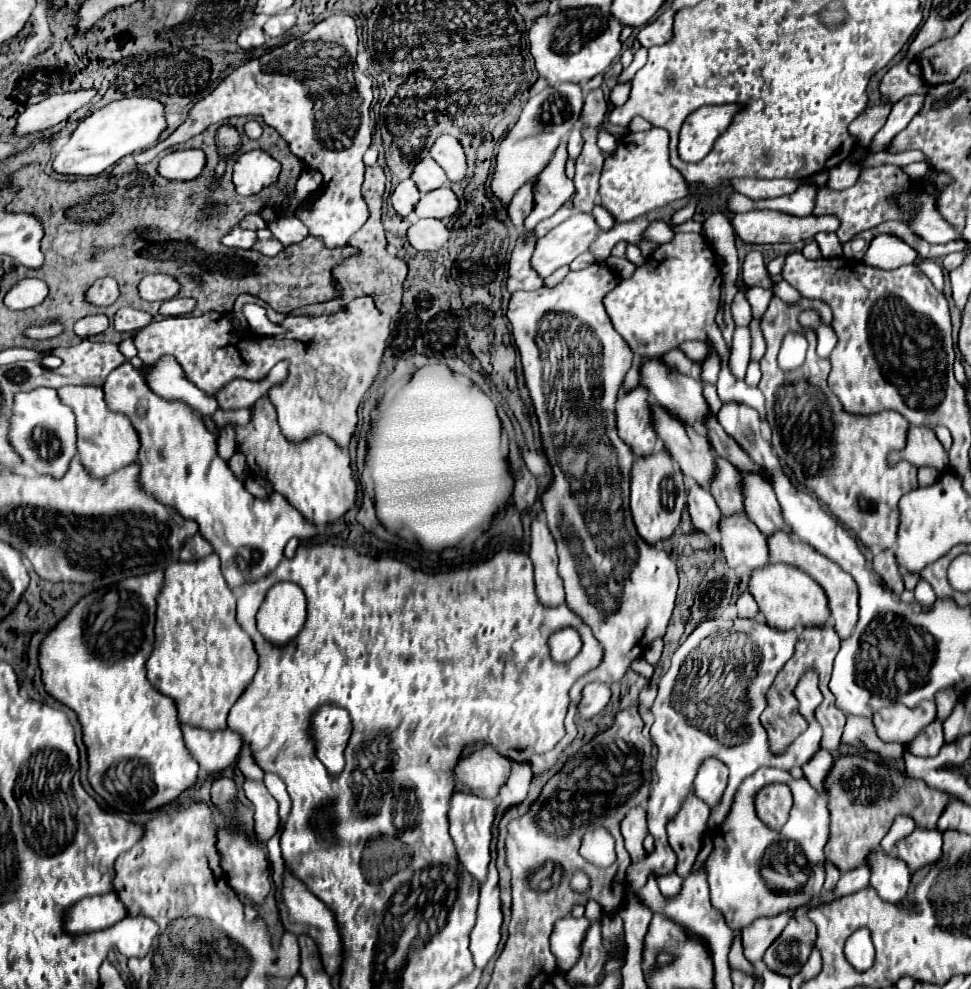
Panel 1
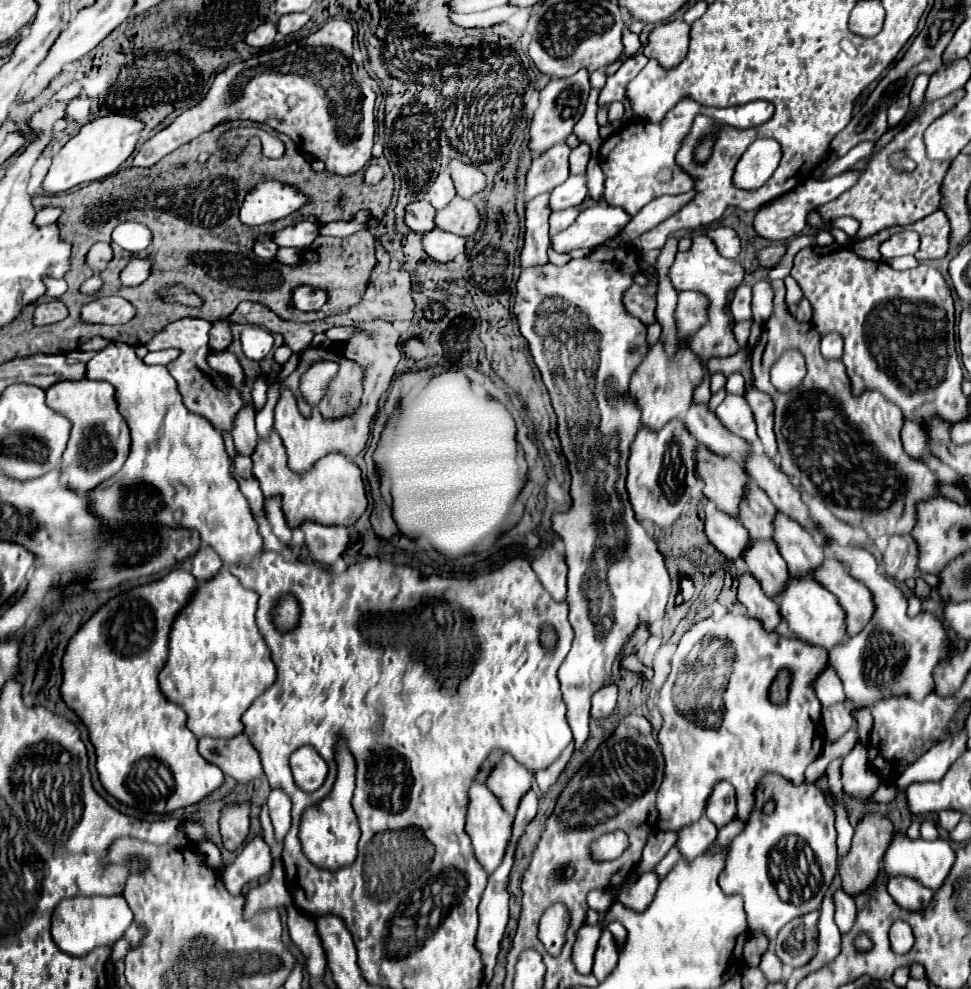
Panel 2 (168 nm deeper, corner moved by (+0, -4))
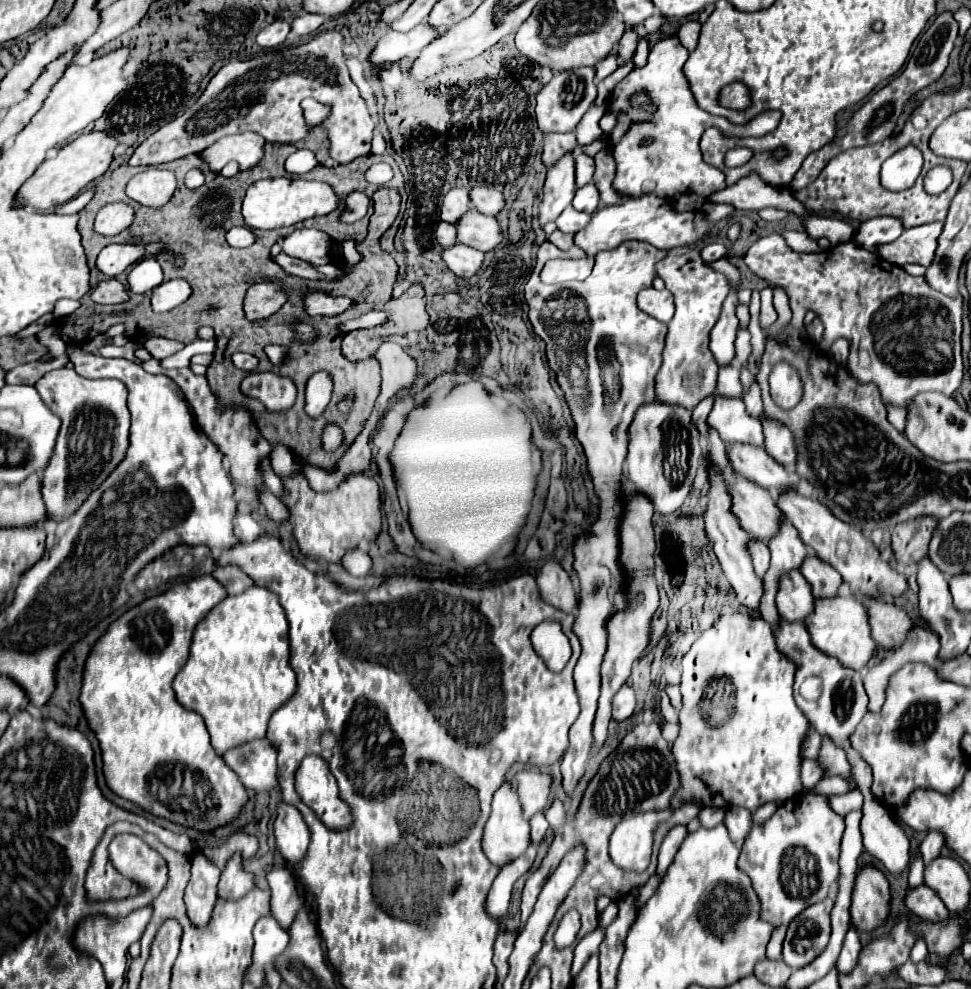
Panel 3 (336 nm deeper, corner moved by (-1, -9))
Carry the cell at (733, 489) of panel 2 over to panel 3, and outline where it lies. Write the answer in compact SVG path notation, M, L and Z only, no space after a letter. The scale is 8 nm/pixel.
M738 474L728 478L726 486L730 486L730 510L734 510L740 526L748 534L768 540L778 530L780 520L780 510L770 492Z

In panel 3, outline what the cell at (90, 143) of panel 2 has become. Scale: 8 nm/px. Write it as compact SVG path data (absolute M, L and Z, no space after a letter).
M88 132L72 140L70 144L62 146L58 156L52 160L44 160L42 166L22 184L22 190L18 192L18 202L22 206L32 206L36 210L50 210L60 204L66 204L68 200L76 198L84 186L98 180L114 160L114 150L120 142L110 132Z

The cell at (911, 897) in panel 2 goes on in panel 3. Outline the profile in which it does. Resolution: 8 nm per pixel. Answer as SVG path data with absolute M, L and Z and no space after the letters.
M920 884L916 888L908 888L906 896L904 896L904 904L906 904L906 910L916 914L920 920L940 922L948 916L948 908L938 898L938 894L924 884Z

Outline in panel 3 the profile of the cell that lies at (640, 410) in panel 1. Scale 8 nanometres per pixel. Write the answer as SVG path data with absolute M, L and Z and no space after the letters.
M690 246L668 250L666 258L658 262L656 274L664 280L676 304L676 314L668 324L666 346L662 350L662 366L656 374L656 400L694 410L702 398L716 392L718 366L708 350L708 334L720 316L722 302L728 294L728 282L722 274L708 268L698 250Z

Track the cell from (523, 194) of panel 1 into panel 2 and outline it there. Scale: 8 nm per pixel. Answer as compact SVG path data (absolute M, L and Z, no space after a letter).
M563 141L533 159L533 165L527 173L525 201L555 189L569 177L569 161L567 161L569 153L571 153L571 147Z

